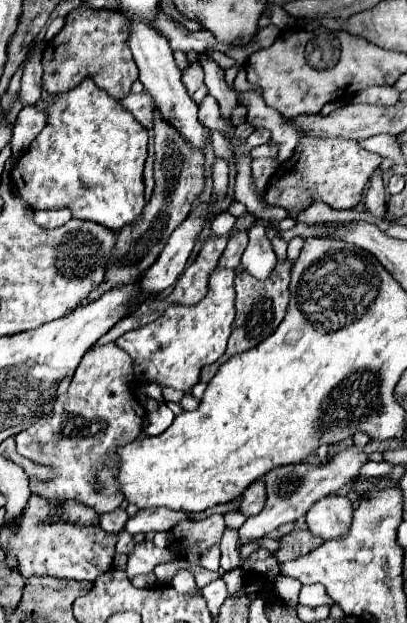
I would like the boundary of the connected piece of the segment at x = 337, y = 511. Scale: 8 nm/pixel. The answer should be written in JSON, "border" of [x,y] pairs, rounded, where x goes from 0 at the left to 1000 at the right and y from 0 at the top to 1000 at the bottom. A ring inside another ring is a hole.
{"border":[[[808,795],[769,807],[769,814],[749,823],[749,839],[779,862],[823,865],[853,856],[862,846],[862,830],[862,804],[838,795]]]}

